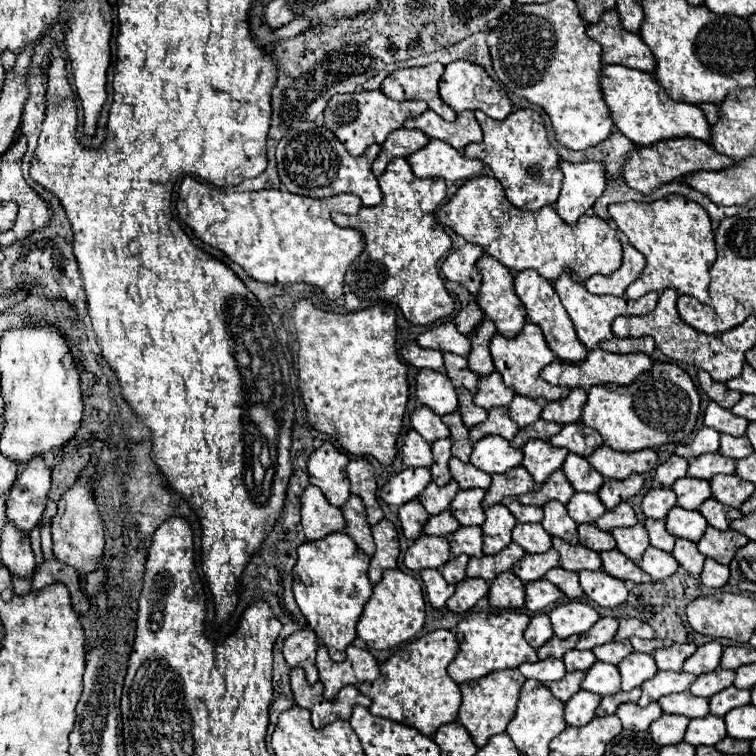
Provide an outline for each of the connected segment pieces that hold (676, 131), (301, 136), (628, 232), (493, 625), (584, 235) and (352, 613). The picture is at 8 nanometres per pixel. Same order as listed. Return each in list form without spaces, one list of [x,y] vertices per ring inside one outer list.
[[[604,65],[600,69],[600,89],[604,103],[612,113],[614,125],[638,147],[676,137],[692,137],[700,141],[710,139],[710,125],[704,119],[704,113],[696,105],[670,99],[666,91],[656,83],[652,73],[626,69],[620,65]]]
[[[300,123],[300,127],[288,131],[288,135],[280,139],[276,147],[276,163],[280,181],[290,193],[306,195],[312,199],[324,199],[338,193],[354,193],[362,199],[364,207],[374,207],[382,201],[378,179],[370,171],[370,165],[378,153],[380,145],[374,143],[360,157],[352,157],[326,127],[316,123]]]
[[[668,195],[652,203],[612,205],[610,217],[646,259],[644,271],[626,289],[628,299],[638,299],[650,291],[674,289],[696,297],[700,303],[710,303],[708,271],[716,259],[716,247],[708,213],[698,203],[692,203],[682,195]]]
[[[502,611],[502,613],[470,613],[466,615],[456,629],[456,639],[460,643],[460,651],[454,661],[448,665],[448,675],[456,683],[472,681],[484,677],[498,669],[514,669],[526,661],[536,661],[536,649],[530,647],[524,639],[524,631],[530,617],[526,613]]]
[[[494,177],[466,181],[456,195],[440,207],[438,219],[468,243],[480,245],[510,271],[518,273],[522,269],[536,269],[546,281],[556,281],[562,273],[568,273],[574,281],[584,283],[590,275],[614,273],[622,263],[618,231],[606,221],[596,215],[582,215],[576,225],[568,225],[550,205],[544,205],[536,213],[512,207]]]
[[[332,533],[298,547],[298,563],[294,565],[294,597],[308,625],[328,647],[334,661],[344,661],[344,651],[356,639],[356,623],[370,599],[372,583],[368,579],[368,563],[370,557],[366,557],[344,533]]]

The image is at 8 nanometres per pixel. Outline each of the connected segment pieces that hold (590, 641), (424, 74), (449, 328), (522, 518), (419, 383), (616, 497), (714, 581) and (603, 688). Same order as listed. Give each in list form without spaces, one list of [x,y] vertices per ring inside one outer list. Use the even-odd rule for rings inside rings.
[[[600,617],[598,623],[594,623],[592,629],[580,635],[576,649],[594,649],[598,645],[610,643],[618,631],[618,619],[614,617]]]
[[[432,63],[426,67],[398,69],[382,81],[380,91],[394,101],[422,99],[442,119],[454,121],[456,113],[438,95],[438,81],[440,81],[442,73],[444,73],[444,67],[440,63]]]
[[[452,321],[434,325],[432,329],[424,331],[416,341],[418,341],[420,347],[438,349],[442,353],[444,351],[450,351],[450,353],[456,353],[460,357],[468,357],[468,351],[470,351],[468,337],[466,335],[460,335],[456,331],[456,325]]]
[[[504,497],[502,503],[510,509],[510,513],[516,517],[520,523],[540,523],[542,521],[542,509],[540,507],[526,507],[518,503],[514,497]]]
[[[420,369],[416,375],[416,399],[438,415],[456,411],[456,391],[444,373]]]
[[[638,473],[622,479],[622,481],[612,481],[612,479],[608,481],[608,479],[606,479],[604,485],[602,485],[600,491],[598,491],[598,497],[600,497],[600,501],[606,505],[606,509],[612,509],[612,507],[616,507],[620,501],[626,501],[628,497],[638,495],[640,489],[642,489],[642,485],[644,485],[644,479],[642,479],[642,475],[638,475]]]
[[[706,559],[704,563],[704,569],[700,573],[700,581],[706,585],[706,587],[714,587],[714,589],[720,589],[722,585],[726,585],[730,577],[730,571],[726,565],[720,565],[712,559]]]
[[[596,661],[588,671],[582,681],[582,689],[588,689],[596,695],[612,695],[620,691],[620,673],[616,665]]]

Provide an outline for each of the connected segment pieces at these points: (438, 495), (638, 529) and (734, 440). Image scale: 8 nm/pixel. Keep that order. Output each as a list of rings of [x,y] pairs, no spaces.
[[[450,481],[444,487],[436,487],[436,483],[428,483],[428,487],[418,495],[418,501],[424,505],[424,509],[430,515],[436,515],[436,513],[442,513],[450,507],[458,489],[460,487],[456,481]]]
[[[632,525],[632,527],[618,527],[612,531],[612,537],[616,539],[616,549],[620,549],[628,559],[638,563],[646,551],[648,543],[648,531],[644,531],[644,525]]]
[[[720,435],[720,449],[718,453],[730,457],[730,459],[744,459],[752,453],[752,445],[748,443],[748,437],[734,437],[734,435]]]

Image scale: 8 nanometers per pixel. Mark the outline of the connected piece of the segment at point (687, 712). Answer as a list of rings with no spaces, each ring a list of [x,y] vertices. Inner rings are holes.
[[[690,691],[684,693],[670,693],[658,699],[660,707],[664,713],[676,713],[676,715],[684,715],[688,719],[696,719],[696,717],[704,717],[708,715],[708,699],[704,697],[694,697]]]

